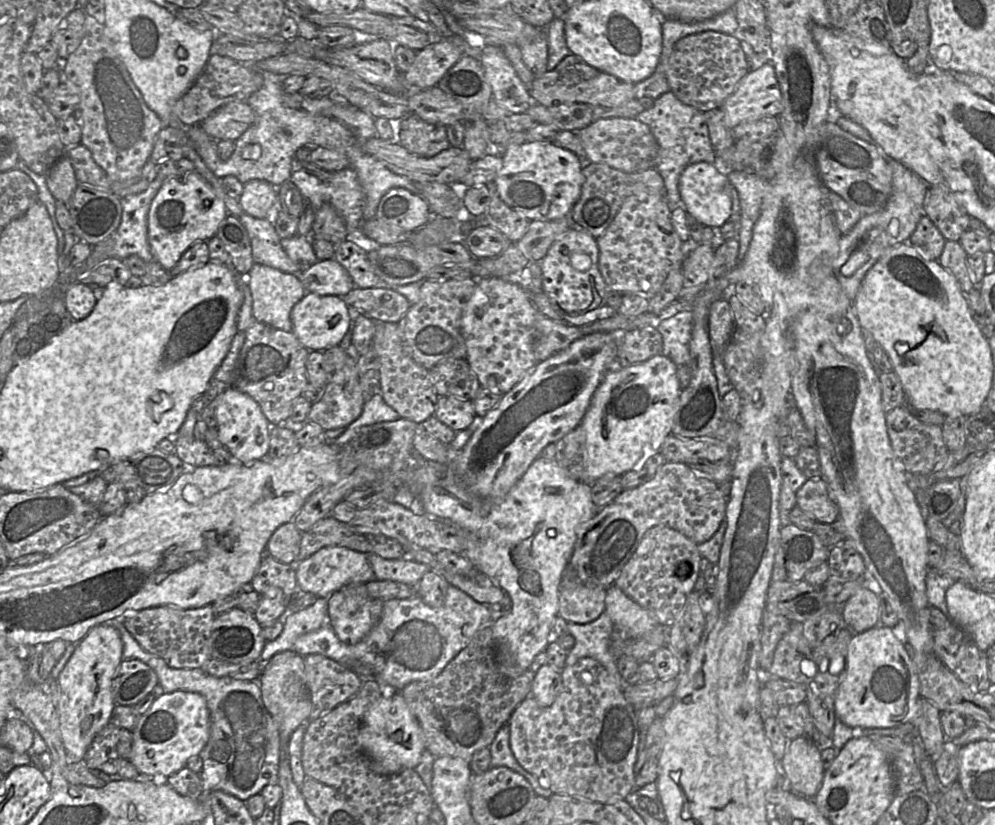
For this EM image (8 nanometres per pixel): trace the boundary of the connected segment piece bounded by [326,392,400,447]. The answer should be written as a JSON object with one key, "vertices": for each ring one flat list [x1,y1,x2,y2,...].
{"vertices":[[378,392,364,402,360,416,347,426,341,436,326,442,343,447,357,435,362,427,379,422,395,421,399,418,397,411,385,402,382,393]]}

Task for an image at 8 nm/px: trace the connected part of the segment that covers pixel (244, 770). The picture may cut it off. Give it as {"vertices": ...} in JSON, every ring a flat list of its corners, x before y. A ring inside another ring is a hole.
{"vertices":[[122,619,105,624,115,626,120,632,123,660,139,659,151,667,165,693,186,691,198,693,205,698,210,712,210,736,200,753,203,761,200,776,204,792,221,790,245,802,251,796,260,794,265,786,278,785,280,760,278,725,263,703,261,688,257,681,219,678,207,674,201,668,172,668,159,656,143,649,123,626],[263,773,267,773,270,777,264,778]]}

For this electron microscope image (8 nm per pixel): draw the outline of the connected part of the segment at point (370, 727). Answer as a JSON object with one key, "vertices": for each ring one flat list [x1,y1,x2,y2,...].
{"vertices":[[400,693,381,697,367,710,359,733,360,744,371,760,371,769,380,775,392,775,415,769,425,750,425,738,417,718]]}

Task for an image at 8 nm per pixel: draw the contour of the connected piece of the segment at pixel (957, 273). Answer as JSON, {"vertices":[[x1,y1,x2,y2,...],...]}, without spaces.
{"vertices":[[946,240,939,263,958,281,961,289,968,293,978,284,972,281,972,272,967,263,968,254,958,241]]}

